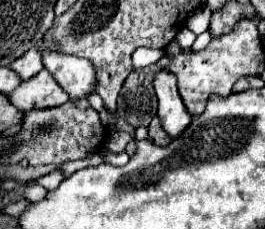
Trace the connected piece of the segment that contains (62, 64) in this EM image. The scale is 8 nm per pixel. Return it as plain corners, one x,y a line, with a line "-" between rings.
46,51
42,63
44,69
48,69
52,77
56,77
56,83
68,93
70,101
84,99
94,93
96,69
92,67
92,63
88,63
88,59

